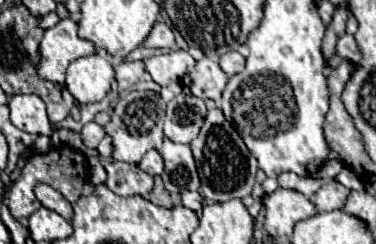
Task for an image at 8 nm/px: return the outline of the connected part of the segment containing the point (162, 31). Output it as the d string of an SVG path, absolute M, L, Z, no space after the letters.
M157 22L151 30L151 34L145 38L143 42L145 48L167 48L167 50L175 50L177 44L175 44L175 36L173 36L173 30L165 24L165 22Z

